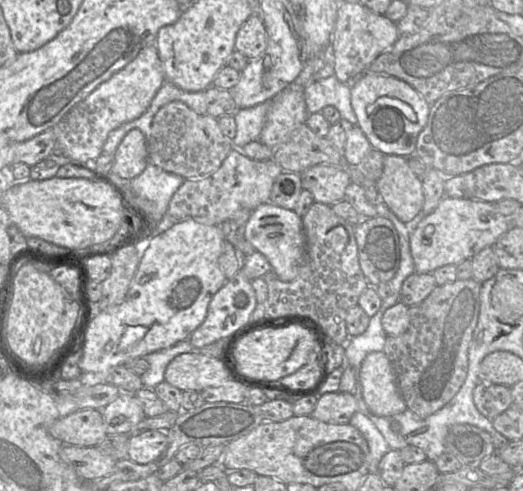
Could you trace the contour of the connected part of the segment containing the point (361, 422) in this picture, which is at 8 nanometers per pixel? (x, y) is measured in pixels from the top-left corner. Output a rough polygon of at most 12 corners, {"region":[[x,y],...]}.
{"region":[[354,413],[349,424],[368,444],[368,472],[377,473],[390,450],[374,423]]}

